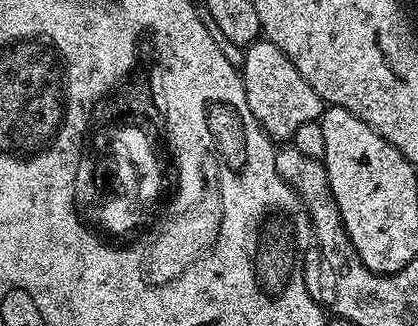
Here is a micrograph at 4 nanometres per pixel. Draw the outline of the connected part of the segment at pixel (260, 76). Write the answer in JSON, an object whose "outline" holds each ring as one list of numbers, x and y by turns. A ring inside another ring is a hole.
{"outline":[[258,41,244,48,245,63,239,68,239,78,245,87,247,105,261,123,265,134,274,141,292,140,295,129,304,123,316,123,325,114,326,103,319,93,299,77,299,69,275,46,268,41]]}

